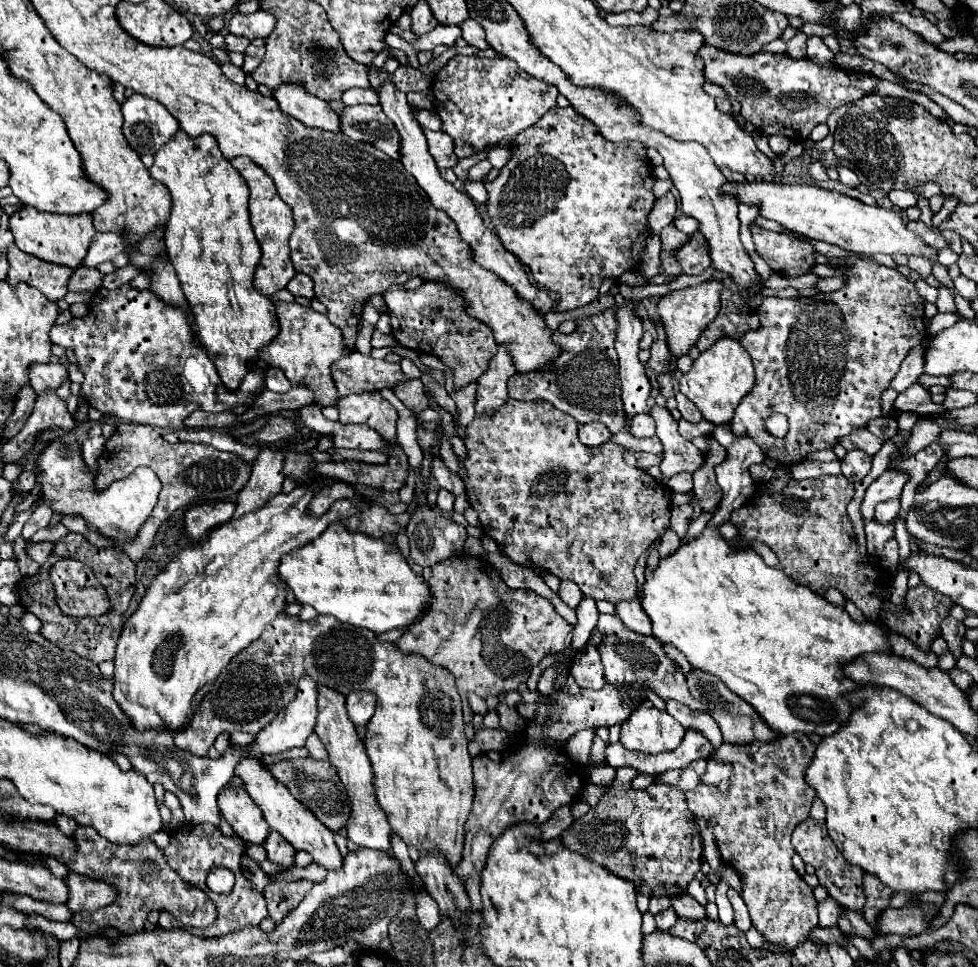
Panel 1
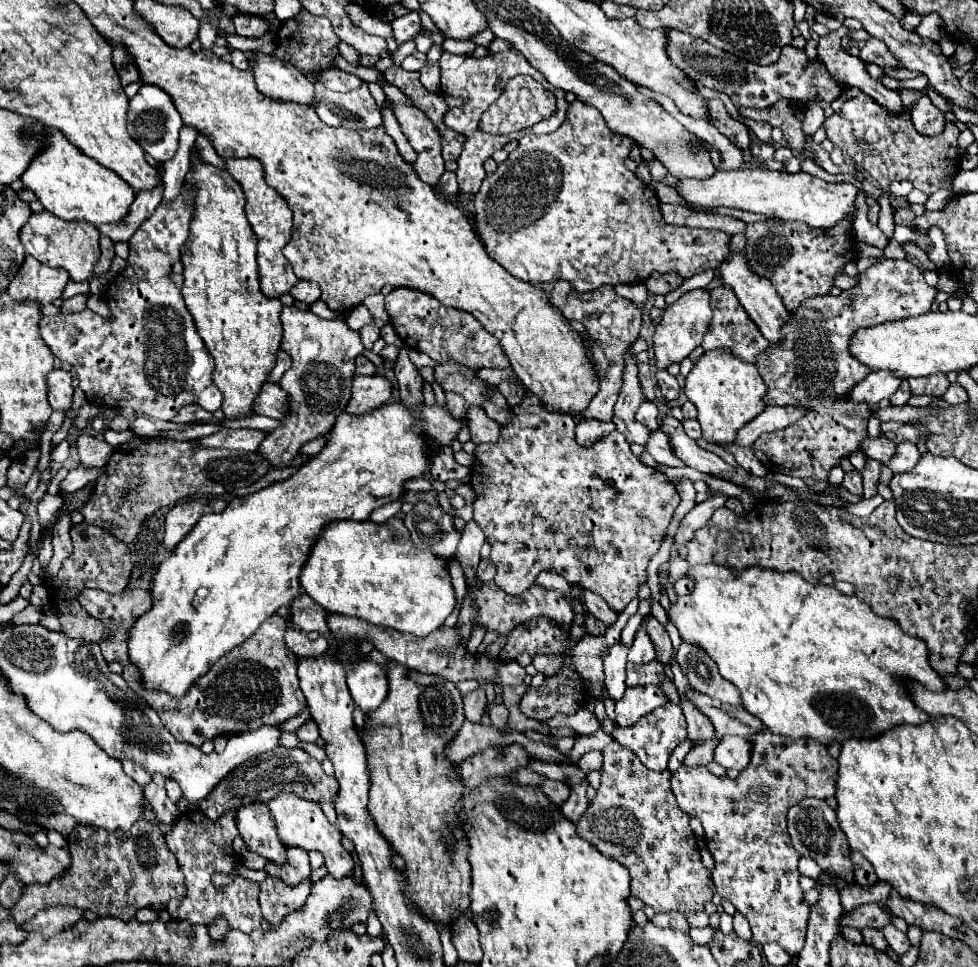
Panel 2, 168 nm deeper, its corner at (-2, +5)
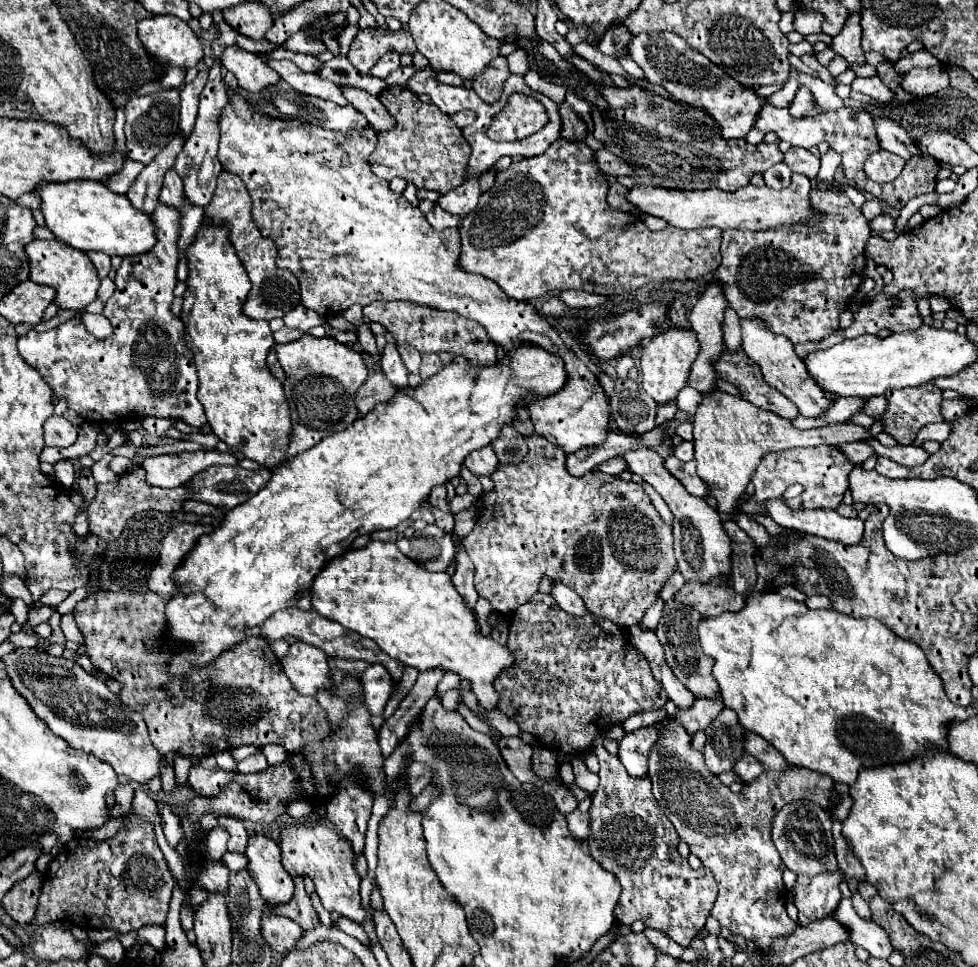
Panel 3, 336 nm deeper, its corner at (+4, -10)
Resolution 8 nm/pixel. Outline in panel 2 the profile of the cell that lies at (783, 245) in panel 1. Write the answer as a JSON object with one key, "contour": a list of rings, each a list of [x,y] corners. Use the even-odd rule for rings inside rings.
{"contour":[[[843,219],[829,229],[811,229],[801,221],[755,221],[745,227],[745,239],[749,269],[773,283],[789,313],[795,313],[805,299],[827,295],[833,287],[835,275],[843,273],[843,267],[857,259],[857,249],[853,245],[853,223],[849,219]]]}

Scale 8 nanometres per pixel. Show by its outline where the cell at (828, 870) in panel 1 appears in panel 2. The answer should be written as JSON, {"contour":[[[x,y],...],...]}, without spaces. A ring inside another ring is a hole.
{"contour":[[[805,797],[797,801],[789,811],[787,811],[787,831],[791,835],[791,845],[795,851],[803,857],[811,857],[817,861],[823,869],[833,869],[841,879],[853,883],[853,865],[849,859],[849,845],[843,829],[839,827],[835,811],[817,797]]]}

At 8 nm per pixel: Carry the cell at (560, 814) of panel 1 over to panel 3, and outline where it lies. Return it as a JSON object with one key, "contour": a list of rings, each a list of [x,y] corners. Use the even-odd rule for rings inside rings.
{"contour":[[[579,810],[567,814],[567,828],[575,838],[587,838],[589,836],[589,816],[581,814]]]}

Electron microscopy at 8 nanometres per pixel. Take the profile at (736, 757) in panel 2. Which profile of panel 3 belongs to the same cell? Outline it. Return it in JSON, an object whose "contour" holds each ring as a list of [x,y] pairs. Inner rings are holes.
{"contour":[[[745,754],[741,760],[737,760],[737,764],[733,764],[733,770],[747,784],[747,782],[755,780],[763,772],[763,766],[761,766],[761,762],[757,758],[753,758],[751,754]]]}

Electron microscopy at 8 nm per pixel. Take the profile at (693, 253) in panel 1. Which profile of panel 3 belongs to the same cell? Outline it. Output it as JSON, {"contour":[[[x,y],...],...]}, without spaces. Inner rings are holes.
{"contour":[[[557,140],[555,144],[551,144],[541,156],[533,156],[533,158],[523,158],[519,162],[511,162],[511,166],[505,172],[499,172],[495,176],[495,184],[491,186],[489,192],[483,192],[479,198],[479,206],[469,212],[469,216],[463,218],[461,222],[461,260],[459,266],[467,272],[475,272],[481,274],[489,280],[493,280],[495,284],[501,286],[501,290],[517,300],[531,300],[531,298],[539,298],[549,294],[549,290],[585,290],[591,294],[603,294],[603,296],[613,296],[613,294],[627,294],[627,292],[635,292],[641,286],[649,284],[649,282],[689,282],[689,280],[697,280],[705,274],[715,274],[717,266],[721,264],[721,254],[719,254],[719,246],[721,246],[721,230],[717,228],[705,228],[705,230],[679,230],[679,228],[665,228],[659,232],[649,230],[641,218],[629,214],[629,212],[621,212],[621,210],[613,210],[607,202],[607,192],[609,192],[609,182],[605,178],[605,174],[601,172],[597,160],[595,160],[595,150],[591,150],[583,140],[581,142],[571,142],[571,140]]]}

